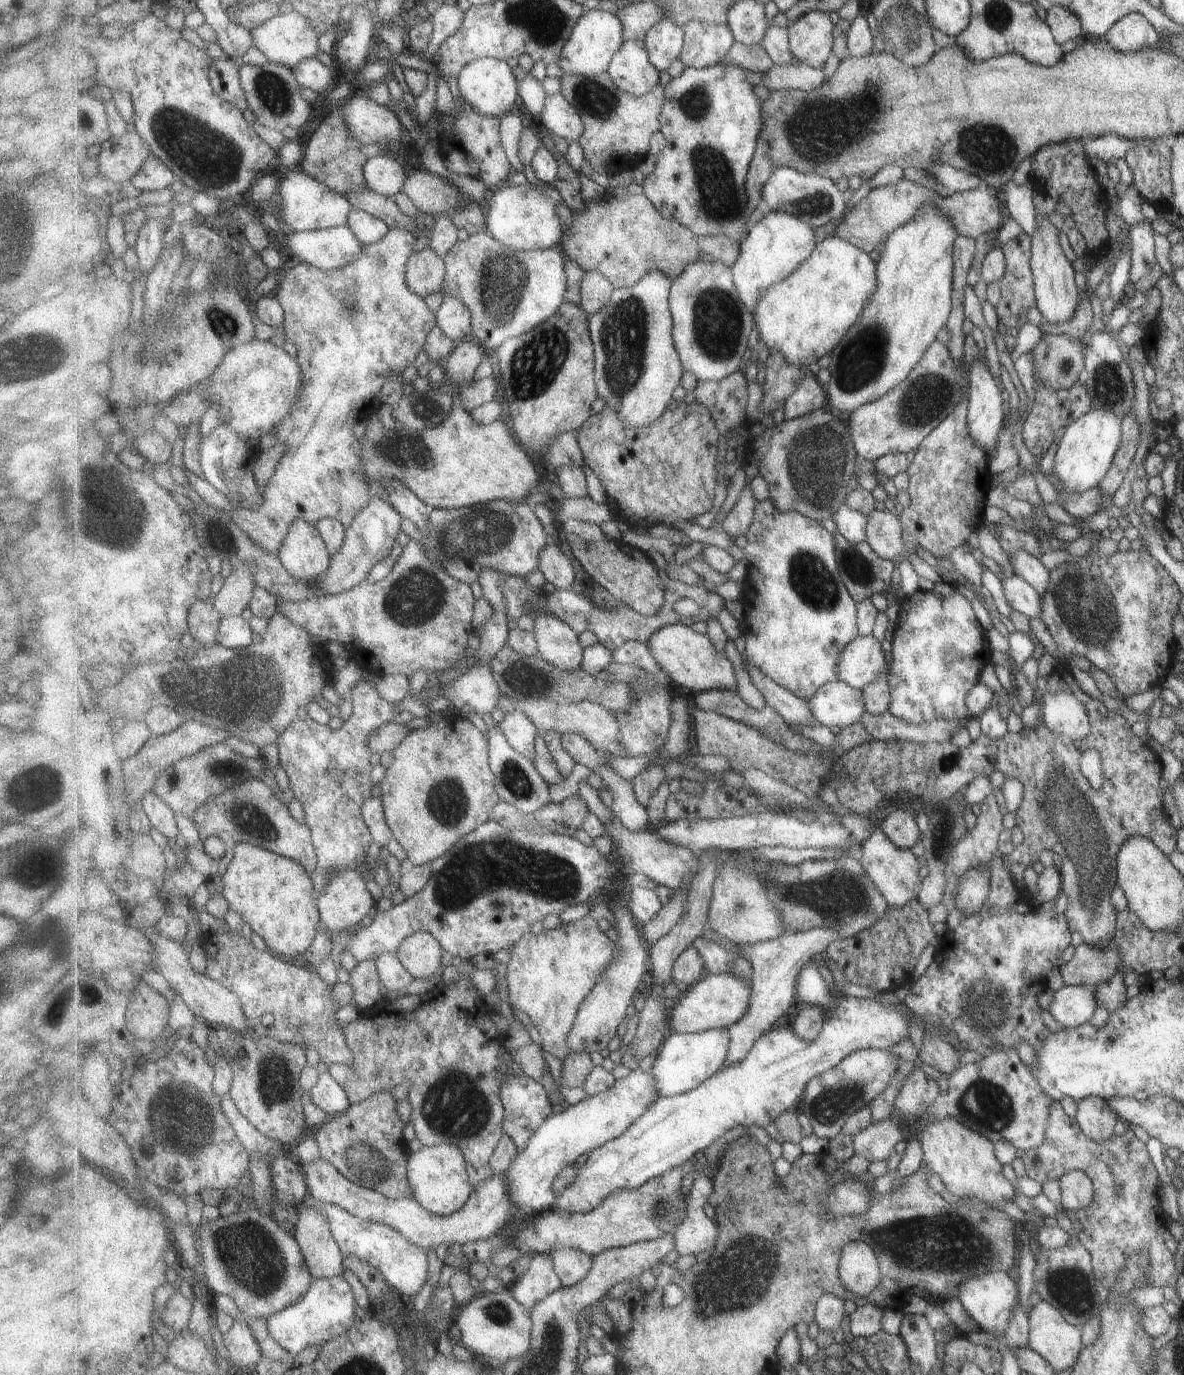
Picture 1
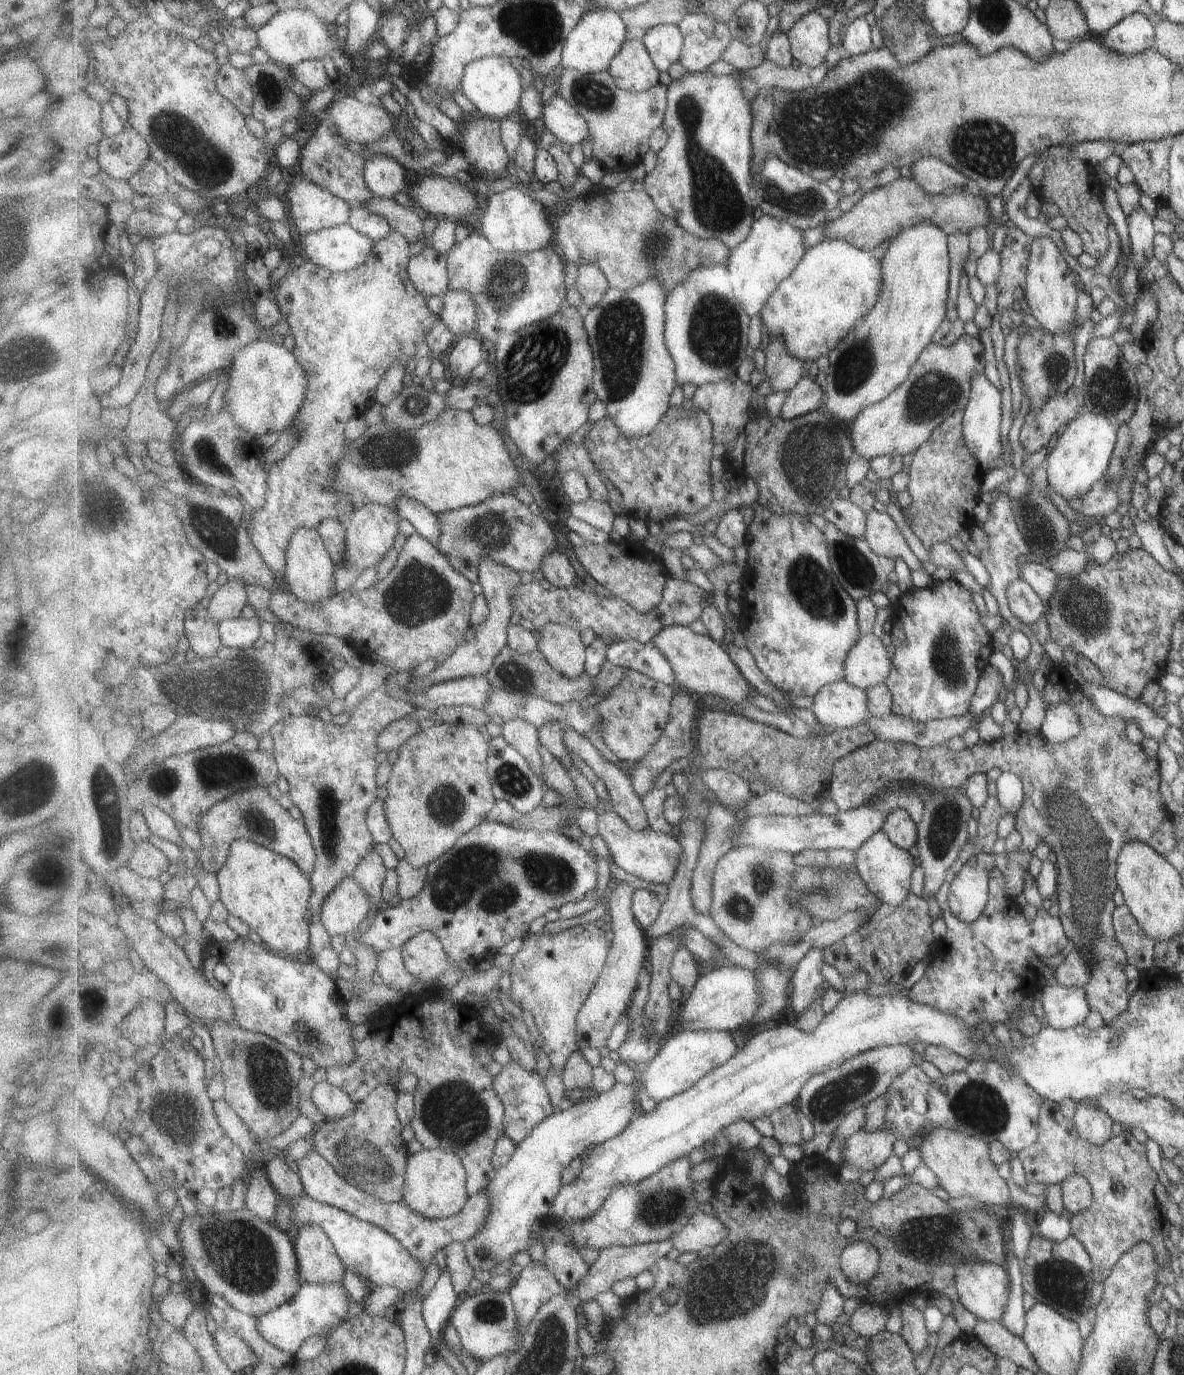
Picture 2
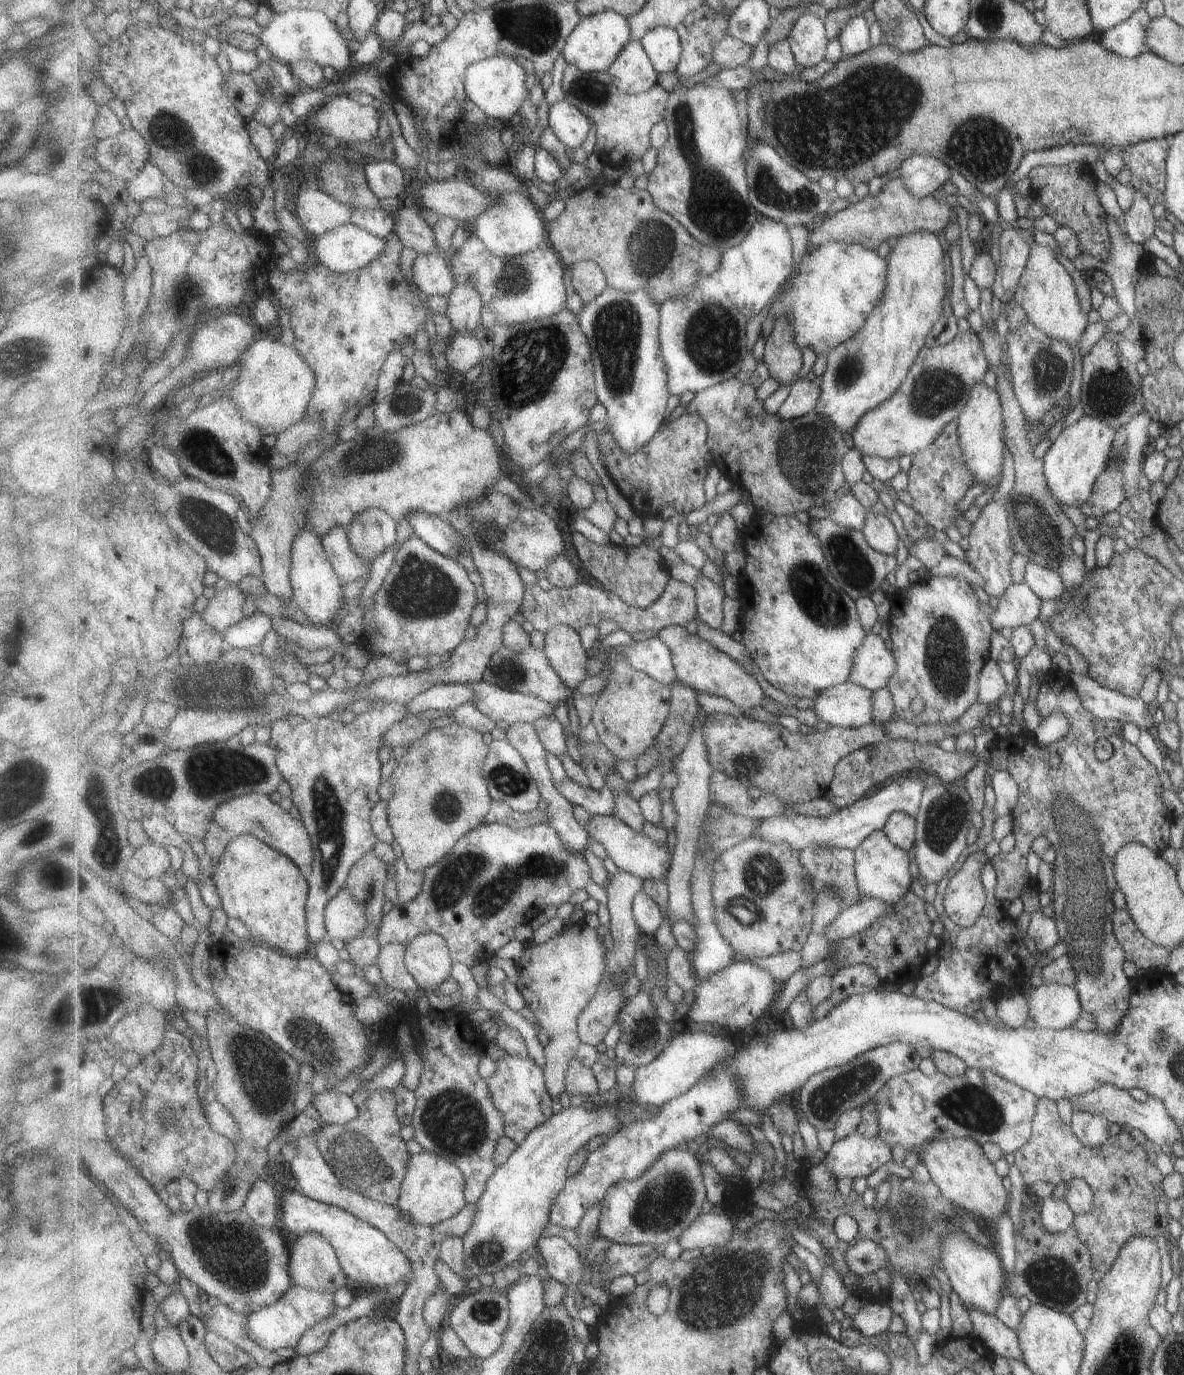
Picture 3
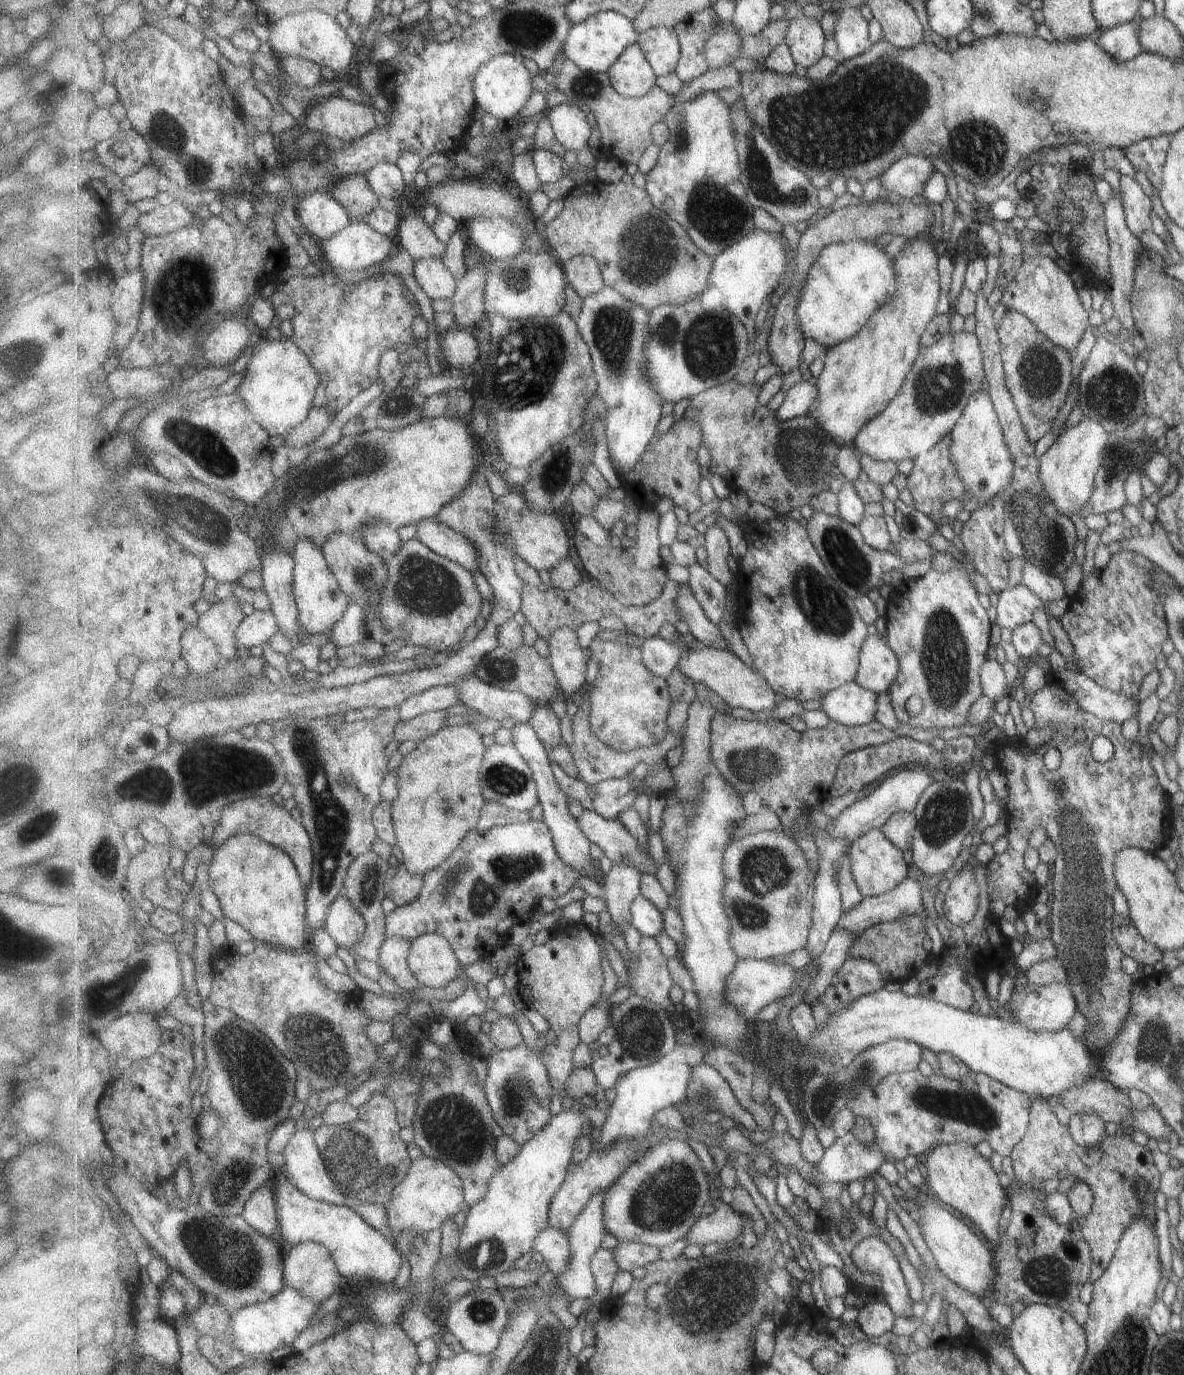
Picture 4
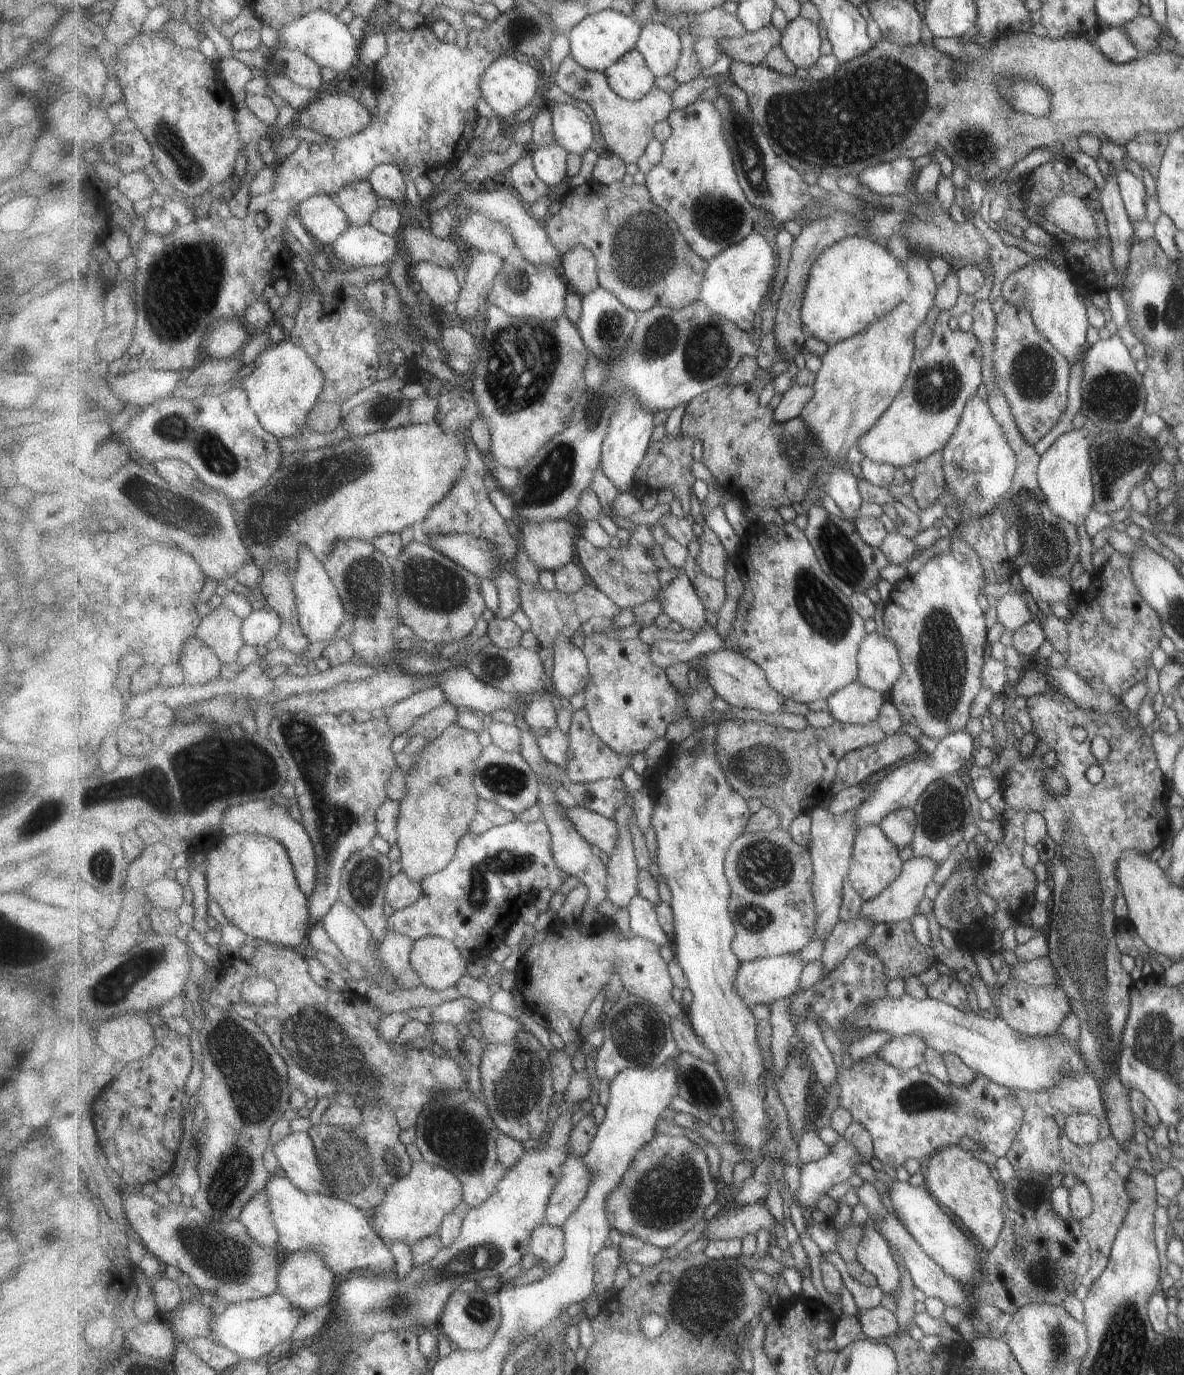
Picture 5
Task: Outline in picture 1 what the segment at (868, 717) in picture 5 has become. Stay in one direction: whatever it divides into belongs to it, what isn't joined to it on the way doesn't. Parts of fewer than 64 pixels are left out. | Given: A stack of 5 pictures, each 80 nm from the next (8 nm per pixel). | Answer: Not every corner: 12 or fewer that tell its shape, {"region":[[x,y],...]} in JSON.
{"region":[[839,679],[808,705],[819,724],[859,723],[864,692]]}

